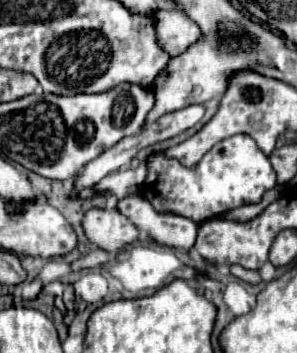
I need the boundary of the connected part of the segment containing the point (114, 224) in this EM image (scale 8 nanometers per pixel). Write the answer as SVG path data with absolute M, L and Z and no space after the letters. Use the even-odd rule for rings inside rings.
M117 207L89 209L83 217L83 231L87 239L103 251L119 251L133 243L139 235L139 229L123 213L119 213Z

